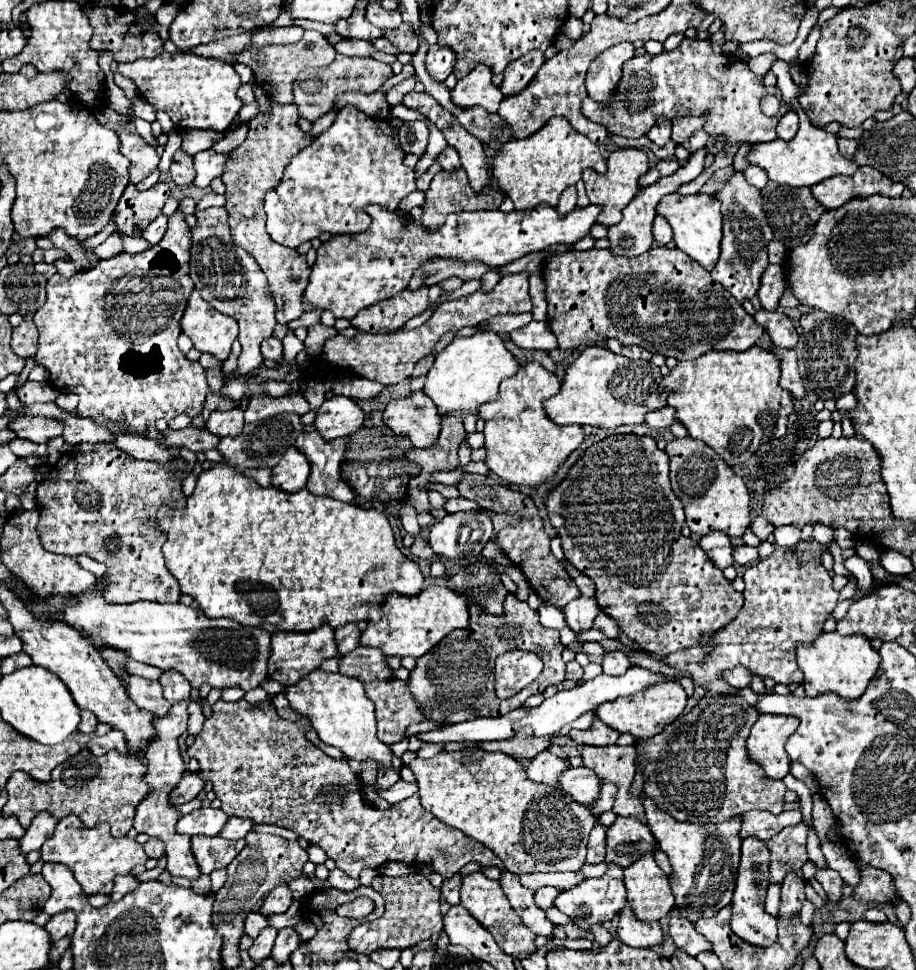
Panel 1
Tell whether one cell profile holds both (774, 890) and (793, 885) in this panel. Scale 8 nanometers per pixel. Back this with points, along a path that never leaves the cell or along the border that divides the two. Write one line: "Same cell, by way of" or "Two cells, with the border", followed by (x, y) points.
Two cells, with the border (776, 916), (776, 912), (779, 910), (780, 907), (781, 886)

